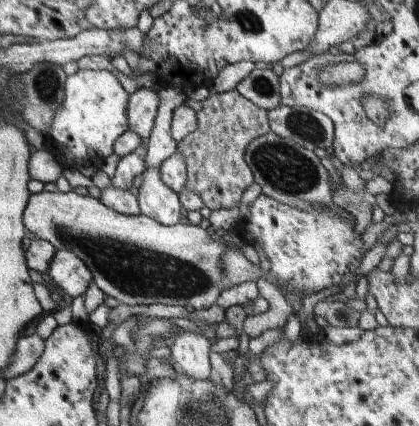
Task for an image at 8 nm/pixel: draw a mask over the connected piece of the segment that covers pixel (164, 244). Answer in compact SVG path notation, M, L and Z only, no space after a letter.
M73 190L68 192L48 192L31 194L24 211L25 227L37 237L49 241L56 250L67 249L77 255L91 271L93 281L103 293L115 297L126 305L191 305L194 310L213 307L223 289L230 286L221 271L221 255L227 249L227 241L220 232L202 229L190 223L166 226L141 213L128 216L117 213L97 198L79 195Z

